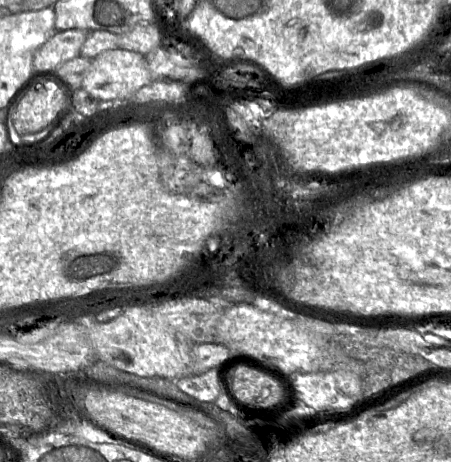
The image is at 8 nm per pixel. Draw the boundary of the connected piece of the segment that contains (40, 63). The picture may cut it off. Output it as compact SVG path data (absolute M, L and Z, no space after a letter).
M72 29L56 32L45 44L43 44L34 54L33 69L42 73L56 73L56 70L63 63L79 56L81 48L88 36L88 31Z

